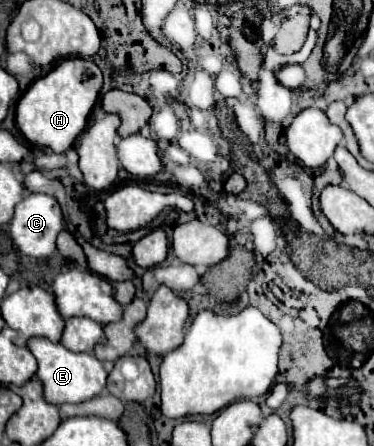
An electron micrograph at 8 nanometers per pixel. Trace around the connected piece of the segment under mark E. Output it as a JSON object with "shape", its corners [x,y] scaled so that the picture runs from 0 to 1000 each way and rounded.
{"shape":[[[96,756],[75,760],[75,783],[102,809],[96,845],[112,859],[118,895],[139,908],[219,904],[230,895],[257,890],[283,868],[289,836],[246,791],[198,791],[198,787],[182,787],[166,769],[139,769],[128,760],[96,760]]]}

